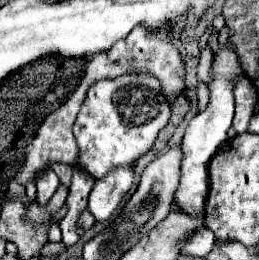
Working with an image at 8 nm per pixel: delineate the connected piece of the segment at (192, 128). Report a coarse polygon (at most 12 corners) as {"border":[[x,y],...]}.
{"border":[[231,44],[213,60],[211,100],[181,140],[175,206],[203,216],[207,168],[227,140],[243,70]]}

